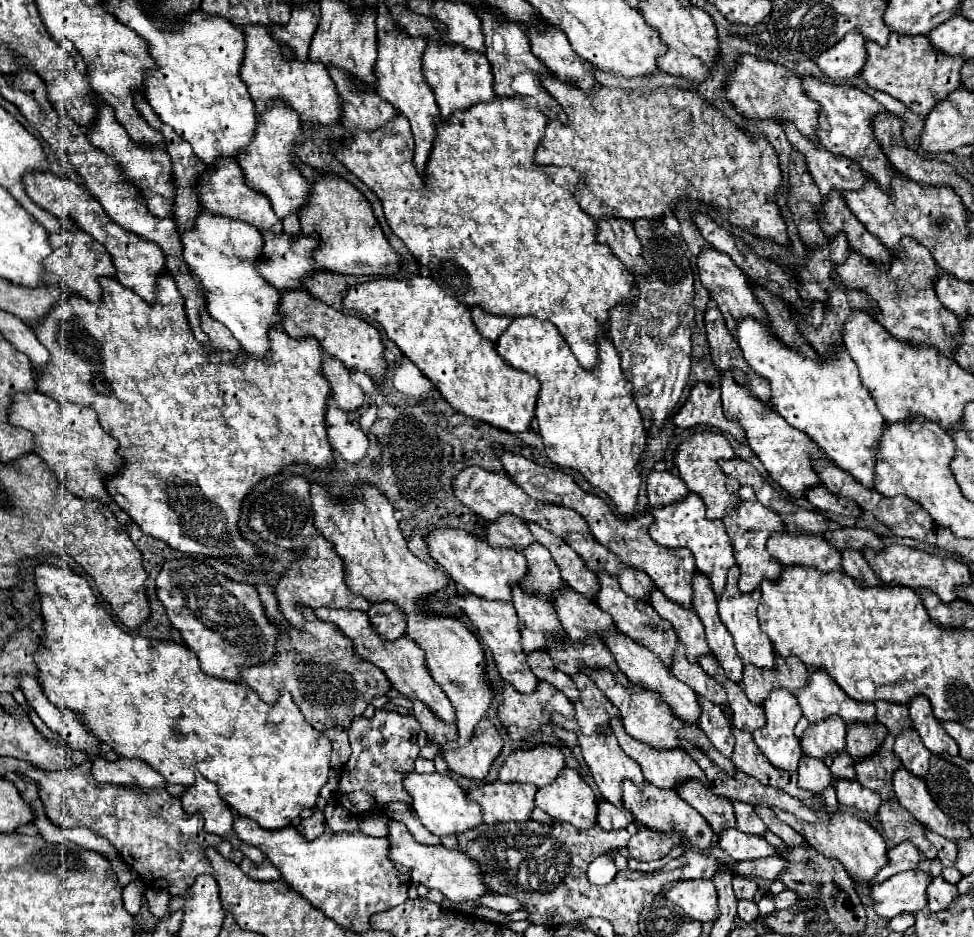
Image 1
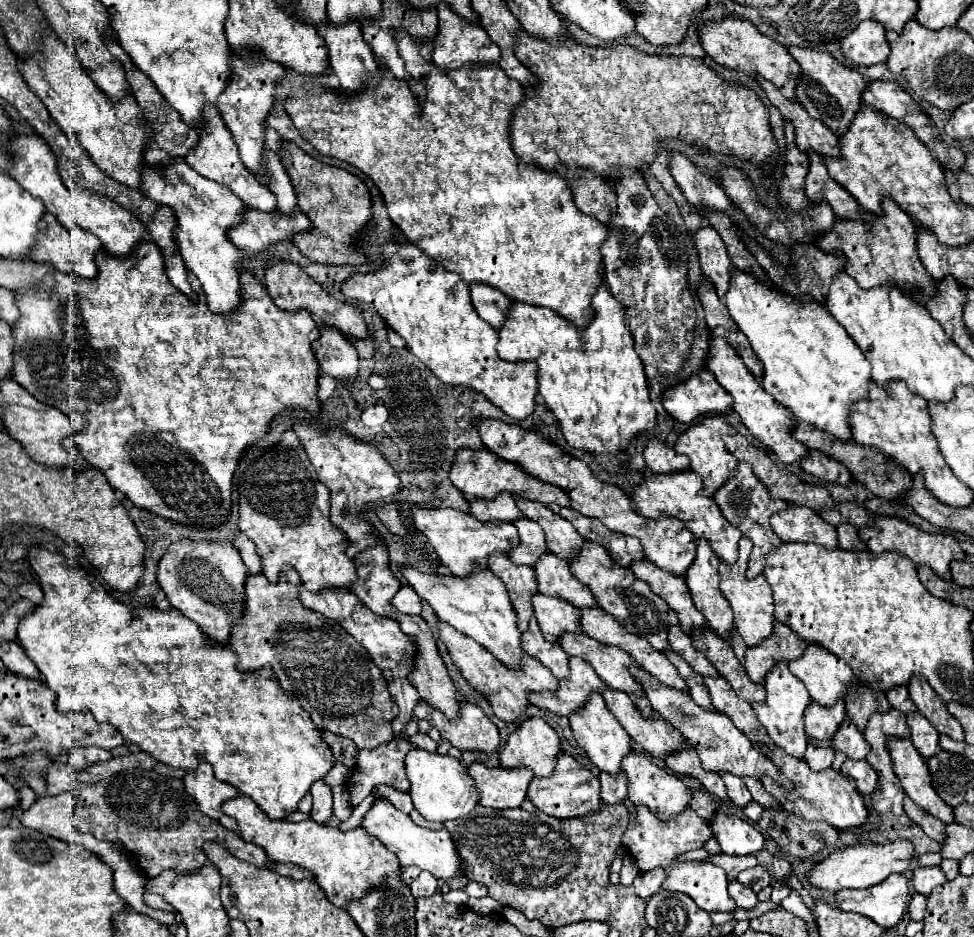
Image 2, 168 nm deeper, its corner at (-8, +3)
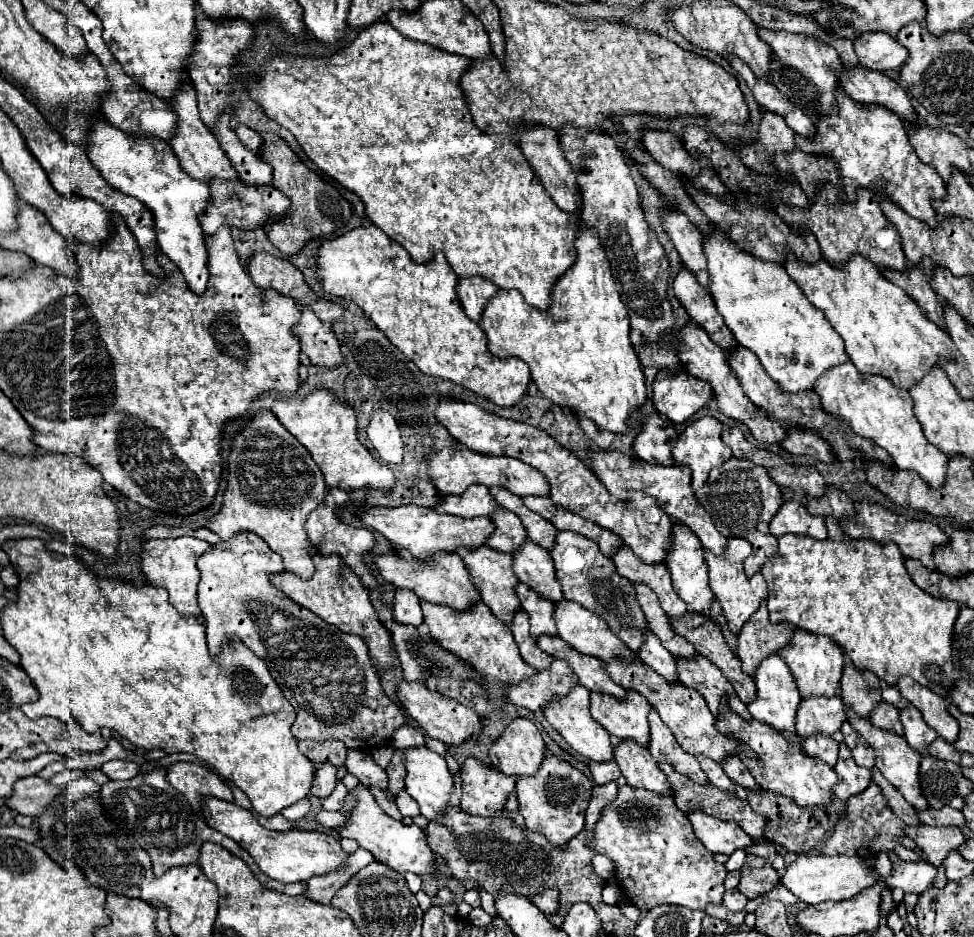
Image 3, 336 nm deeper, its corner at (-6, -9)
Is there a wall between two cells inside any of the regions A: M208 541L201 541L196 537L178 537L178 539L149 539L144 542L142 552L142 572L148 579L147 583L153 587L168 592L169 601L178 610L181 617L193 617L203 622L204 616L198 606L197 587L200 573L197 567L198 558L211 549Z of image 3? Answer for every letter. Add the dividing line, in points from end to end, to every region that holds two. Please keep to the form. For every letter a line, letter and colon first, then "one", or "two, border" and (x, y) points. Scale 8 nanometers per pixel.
A: one

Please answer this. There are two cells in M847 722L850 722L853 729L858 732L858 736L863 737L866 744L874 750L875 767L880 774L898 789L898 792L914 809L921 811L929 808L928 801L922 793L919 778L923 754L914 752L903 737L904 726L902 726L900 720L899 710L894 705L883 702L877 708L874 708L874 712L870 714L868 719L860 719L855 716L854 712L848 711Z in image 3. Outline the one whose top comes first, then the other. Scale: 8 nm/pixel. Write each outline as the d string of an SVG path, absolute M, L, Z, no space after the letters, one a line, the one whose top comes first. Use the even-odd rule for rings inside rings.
M883 702L874 708L868 720L875 728L903 736L904 726L900 720L899 710L894 705Z
M848 711L847 722L850 722L853 729L858 732L858 736L863 737L866 744L870 745L870 748L874 750L875 767L879 770L880 774L898 789L898 792L901 793L914 809L921 811L929 808L928 801L922 793L919 778L923 754L914 752L908 746L905 737L875 728L874 725L869 723L868 719L858 718L854 712Z

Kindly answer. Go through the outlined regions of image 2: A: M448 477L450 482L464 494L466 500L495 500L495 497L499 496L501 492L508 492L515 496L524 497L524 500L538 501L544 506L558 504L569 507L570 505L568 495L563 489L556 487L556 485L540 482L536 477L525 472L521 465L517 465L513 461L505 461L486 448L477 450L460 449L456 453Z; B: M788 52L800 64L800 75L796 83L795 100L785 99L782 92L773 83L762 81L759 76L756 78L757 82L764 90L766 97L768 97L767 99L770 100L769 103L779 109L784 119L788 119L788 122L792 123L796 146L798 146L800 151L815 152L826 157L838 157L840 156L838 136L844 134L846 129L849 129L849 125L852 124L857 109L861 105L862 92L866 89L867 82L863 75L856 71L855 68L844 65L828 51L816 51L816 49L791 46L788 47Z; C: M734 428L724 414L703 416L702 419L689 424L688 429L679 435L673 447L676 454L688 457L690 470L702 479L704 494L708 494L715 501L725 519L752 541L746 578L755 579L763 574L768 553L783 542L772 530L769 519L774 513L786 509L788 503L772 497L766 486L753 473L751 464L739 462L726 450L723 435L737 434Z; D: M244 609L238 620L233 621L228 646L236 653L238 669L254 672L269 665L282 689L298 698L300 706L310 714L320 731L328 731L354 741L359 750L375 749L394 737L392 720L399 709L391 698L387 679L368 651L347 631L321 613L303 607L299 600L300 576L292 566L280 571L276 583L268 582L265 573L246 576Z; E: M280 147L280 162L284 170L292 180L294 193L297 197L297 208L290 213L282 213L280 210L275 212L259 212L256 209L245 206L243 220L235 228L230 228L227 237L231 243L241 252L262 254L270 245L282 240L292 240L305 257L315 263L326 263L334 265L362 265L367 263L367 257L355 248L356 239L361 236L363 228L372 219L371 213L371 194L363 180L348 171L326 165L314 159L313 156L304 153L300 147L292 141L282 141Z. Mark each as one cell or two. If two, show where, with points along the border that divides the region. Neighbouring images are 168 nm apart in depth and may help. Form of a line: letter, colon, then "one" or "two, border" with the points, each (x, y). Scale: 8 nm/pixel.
A: one
B: two, border (795, 100), (810, 115), (818, 118), (837, 136)
C: two, border (738, 461), (735, 464), (734, 473), (713, 493), (711, 498)
D: one
E: two, border (297, 208), (305, 214), (311, 223), (311, 227), (305, 232), (298, 232), (292, 239)

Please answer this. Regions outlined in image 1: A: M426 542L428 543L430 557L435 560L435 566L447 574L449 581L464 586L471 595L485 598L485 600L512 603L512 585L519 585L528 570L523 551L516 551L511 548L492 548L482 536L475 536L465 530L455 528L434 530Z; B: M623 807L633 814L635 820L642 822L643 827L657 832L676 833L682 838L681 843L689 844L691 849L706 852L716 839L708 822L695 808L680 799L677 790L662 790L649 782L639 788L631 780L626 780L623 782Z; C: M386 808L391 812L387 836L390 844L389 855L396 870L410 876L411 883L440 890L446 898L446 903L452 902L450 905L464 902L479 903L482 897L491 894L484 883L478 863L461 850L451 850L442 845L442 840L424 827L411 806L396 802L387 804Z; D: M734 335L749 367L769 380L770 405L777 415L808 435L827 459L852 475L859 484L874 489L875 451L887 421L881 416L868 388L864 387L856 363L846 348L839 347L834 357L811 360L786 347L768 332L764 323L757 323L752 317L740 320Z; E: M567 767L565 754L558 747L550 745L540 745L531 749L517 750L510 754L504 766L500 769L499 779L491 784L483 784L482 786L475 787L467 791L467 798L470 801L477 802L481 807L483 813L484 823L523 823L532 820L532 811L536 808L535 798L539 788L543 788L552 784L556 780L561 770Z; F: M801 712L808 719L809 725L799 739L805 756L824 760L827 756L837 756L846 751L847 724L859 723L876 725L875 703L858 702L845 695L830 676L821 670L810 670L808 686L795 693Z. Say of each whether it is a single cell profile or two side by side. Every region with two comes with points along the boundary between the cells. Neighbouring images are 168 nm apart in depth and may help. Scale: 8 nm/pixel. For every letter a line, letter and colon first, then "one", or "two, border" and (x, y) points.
A: one
B: one
C: two, border (391, 819), (401, 821), (409, 833), (419, 842), (429, 845), (441, 845)
D: one
E: two, border (499, 778), (503, 782), (532, 783), (538, 789)
F: two, border (809, 723), (819, 722), (831, 715), (837, 715), (846, 725)

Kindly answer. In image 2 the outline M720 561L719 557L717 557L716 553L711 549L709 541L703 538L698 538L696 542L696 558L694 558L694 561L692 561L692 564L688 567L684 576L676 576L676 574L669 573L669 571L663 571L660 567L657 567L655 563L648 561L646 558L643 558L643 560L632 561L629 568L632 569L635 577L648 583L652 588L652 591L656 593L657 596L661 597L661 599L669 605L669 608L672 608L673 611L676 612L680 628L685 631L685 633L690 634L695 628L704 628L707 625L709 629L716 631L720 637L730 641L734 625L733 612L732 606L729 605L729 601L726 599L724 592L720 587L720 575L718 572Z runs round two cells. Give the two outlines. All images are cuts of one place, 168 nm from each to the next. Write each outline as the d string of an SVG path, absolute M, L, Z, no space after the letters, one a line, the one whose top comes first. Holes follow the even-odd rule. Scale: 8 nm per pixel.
M698 538L696 542L696 558L692 561L688 570L686 570L686 574L684 574L683 578L686 580L696 609L698 609L700 614L705 618L707 627L716 631L720 637L730 641L734 625L733 612L732 606L729 605L729 601L726 599L720 587L720 575L718 572L720 561L719 557L717 557L716 553L711 549L709 541Z
M646 558L632 561L629 568L635 577L648 583L652 591L676 612L680 628L685 633L690 634L695 628L706 626L705 618L696 609L683 576L663 571Z

